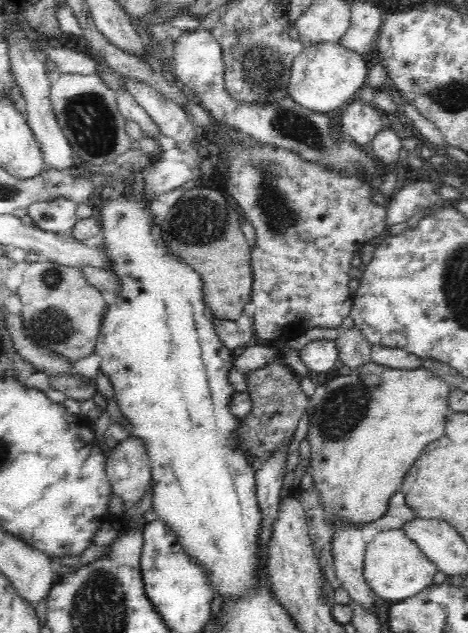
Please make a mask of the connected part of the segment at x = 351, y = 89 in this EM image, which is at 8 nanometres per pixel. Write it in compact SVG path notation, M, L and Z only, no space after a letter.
M340 43L312 44L296 56L290 66L286 94L301 108L329 115L357 98L358 91L367 83L366 62L360 54L348 50Z

